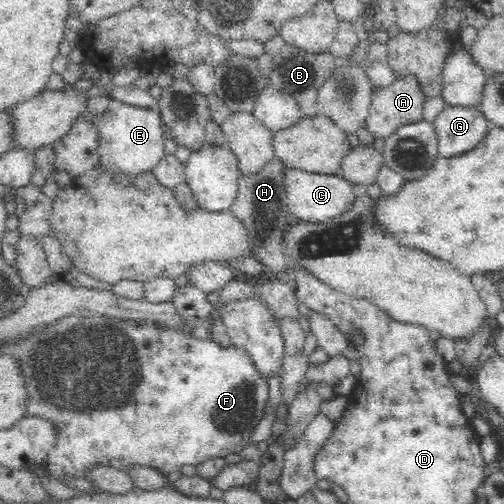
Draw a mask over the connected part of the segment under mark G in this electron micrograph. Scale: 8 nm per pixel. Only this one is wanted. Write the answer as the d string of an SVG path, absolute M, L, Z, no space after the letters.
M445 104L432 124L440 157L453 157L472 150L491 127L479 105Z

